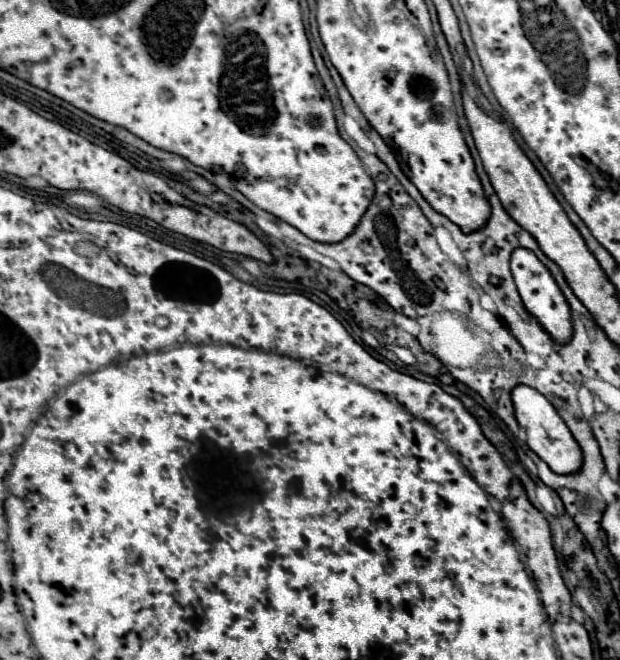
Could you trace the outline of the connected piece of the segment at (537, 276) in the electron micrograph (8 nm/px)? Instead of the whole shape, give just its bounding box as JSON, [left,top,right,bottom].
[510,247,572,343]

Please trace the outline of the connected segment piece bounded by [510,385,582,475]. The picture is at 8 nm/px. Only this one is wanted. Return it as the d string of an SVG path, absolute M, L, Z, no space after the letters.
M516 385L510 391L510 399L514 403L514 415L518 425L526 431L528 439L528 447L542 459L548 463L548 467L560 475L566 475L568 471L578 471L580 463L582 463L582 455L580 455L580 447L576 443L576 439L572 437L570 429L566 427L566 423L562 421L562 417L558 415L558 411L552 407L552 403L538 393L536 389L528 387L528 385Z

